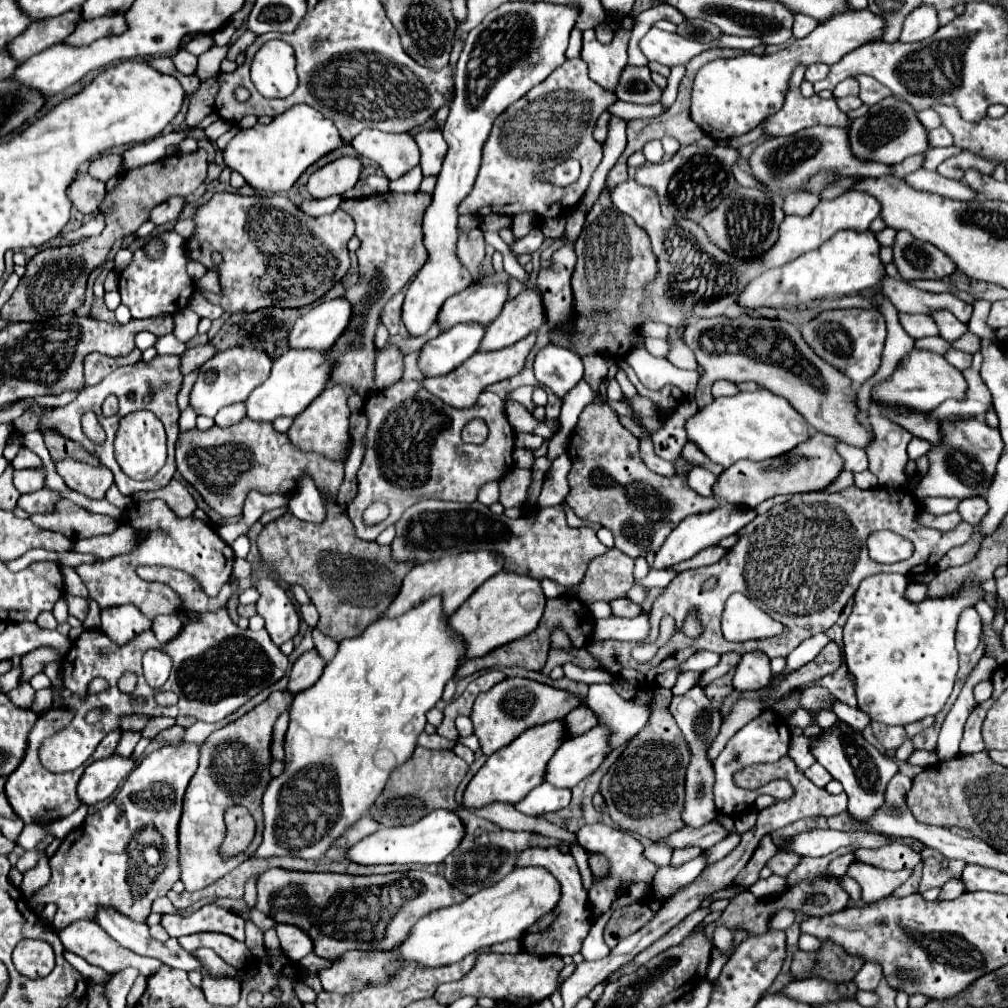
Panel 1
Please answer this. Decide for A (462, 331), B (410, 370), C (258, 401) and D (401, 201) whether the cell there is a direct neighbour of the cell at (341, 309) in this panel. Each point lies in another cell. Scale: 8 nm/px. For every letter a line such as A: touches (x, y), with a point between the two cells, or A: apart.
A: apart
B: apart
C: touches (308, 349)
D: touches (345, 324)

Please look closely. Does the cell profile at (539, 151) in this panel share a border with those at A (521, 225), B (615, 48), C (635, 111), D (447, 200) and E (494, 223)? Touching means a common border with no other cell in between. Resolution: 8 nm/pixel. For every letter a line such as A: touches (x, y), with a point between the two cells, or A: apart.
A: touches (527, 213)
B: touches (594, 80)
C: touches (609, 104)
D: touches (491, 130)
E: touches (498, 214)

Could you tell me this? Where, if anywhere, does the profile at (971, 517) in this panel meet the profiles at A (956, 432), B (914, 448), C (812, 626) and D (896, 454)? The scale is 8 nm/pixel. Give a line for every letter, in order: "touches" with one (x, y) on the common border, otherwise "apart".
A: touches (972, 496)
B: apart
C: touches (968, 522)
D: apart

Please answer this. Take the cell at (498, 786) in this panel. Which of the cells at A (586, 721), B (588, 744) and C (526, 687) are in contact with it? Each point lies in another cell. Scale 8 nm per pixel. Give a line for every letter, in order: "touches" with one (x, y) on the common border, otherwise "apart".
A: touches (564, 728)
B: touches (549, 758)
C: touches (522, 732)

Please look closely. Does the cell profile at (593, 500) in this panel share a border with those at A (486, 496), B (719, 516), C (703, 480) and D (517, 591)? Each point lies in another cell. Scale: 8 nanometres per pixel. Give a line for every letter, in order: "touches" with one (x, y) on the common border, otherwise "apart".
A: apart
B: touches (685, 518)
C: touches (695, 490)
D: apart

